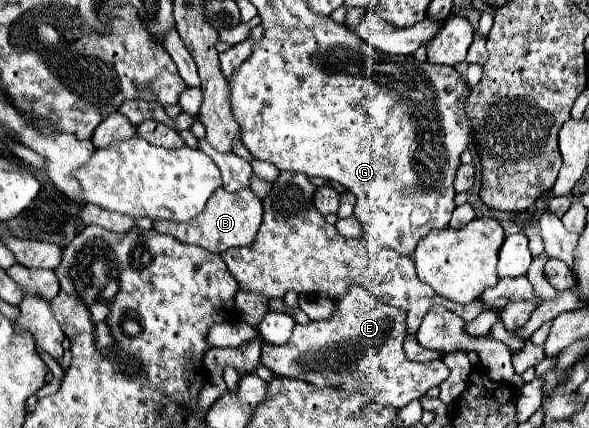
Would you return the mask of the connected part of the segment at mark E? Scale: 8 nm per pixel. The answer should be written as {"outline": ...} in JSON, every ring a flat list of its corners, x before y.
{"outline":[[350,284,348,292,338,298,336,310,326,320,296,324,288,344,274,346,262,342,262,364,276,376,310,382,318,388,334,386,352,392,364,392,380,406,406,406,424,396,430,388,440,386,450,370,442,360,410,362,402,350,406,338,406,312,378,302,360,284]]}

